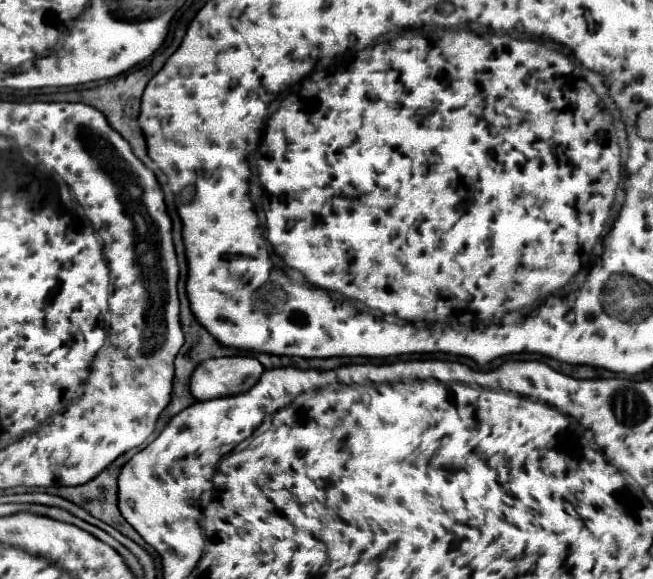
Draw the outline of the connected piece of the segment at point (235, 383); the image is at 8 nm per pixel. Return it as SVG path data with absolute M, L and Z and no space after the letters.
M250 355L208 359L196 367L190 391L198 401L238 395L248 391L262 373L262 363Z

